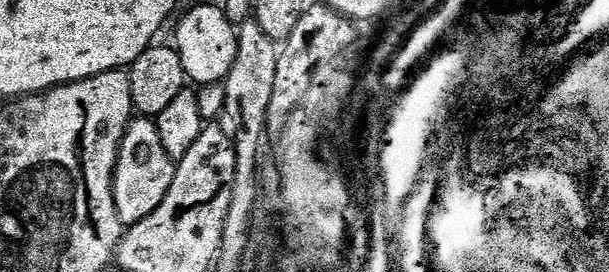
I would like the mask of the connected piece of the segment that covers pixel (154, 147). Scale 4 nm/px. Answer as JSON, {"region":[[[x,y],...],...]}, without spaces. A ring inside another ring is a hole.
{"region":[[[150,118],[131,119],[114,167],[116,214],[124,226],[138,224],[148,218],[148,214],[152,214],[156,206],[164,202],[164,194],[168,194],[168,186],[172,186],[175,167],[175,161],[164,150],[164,142],[160,142],[157,123]]]}

